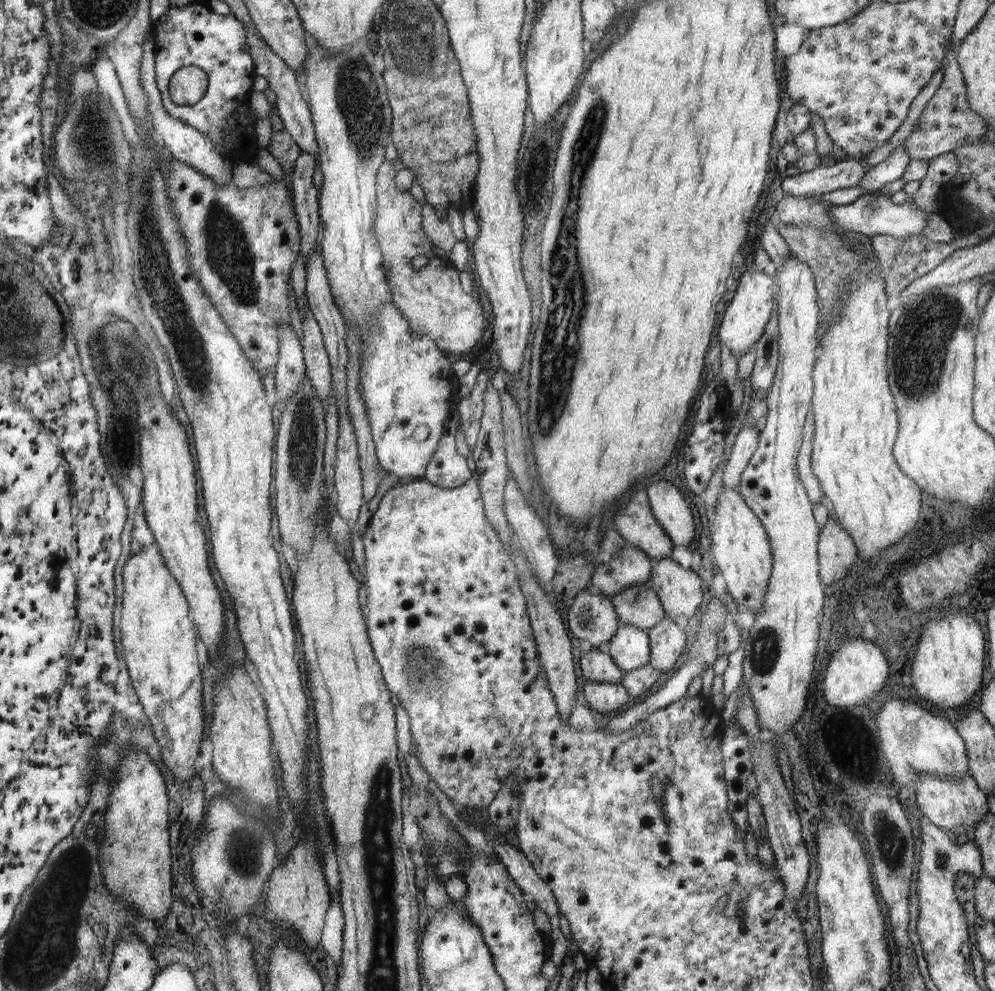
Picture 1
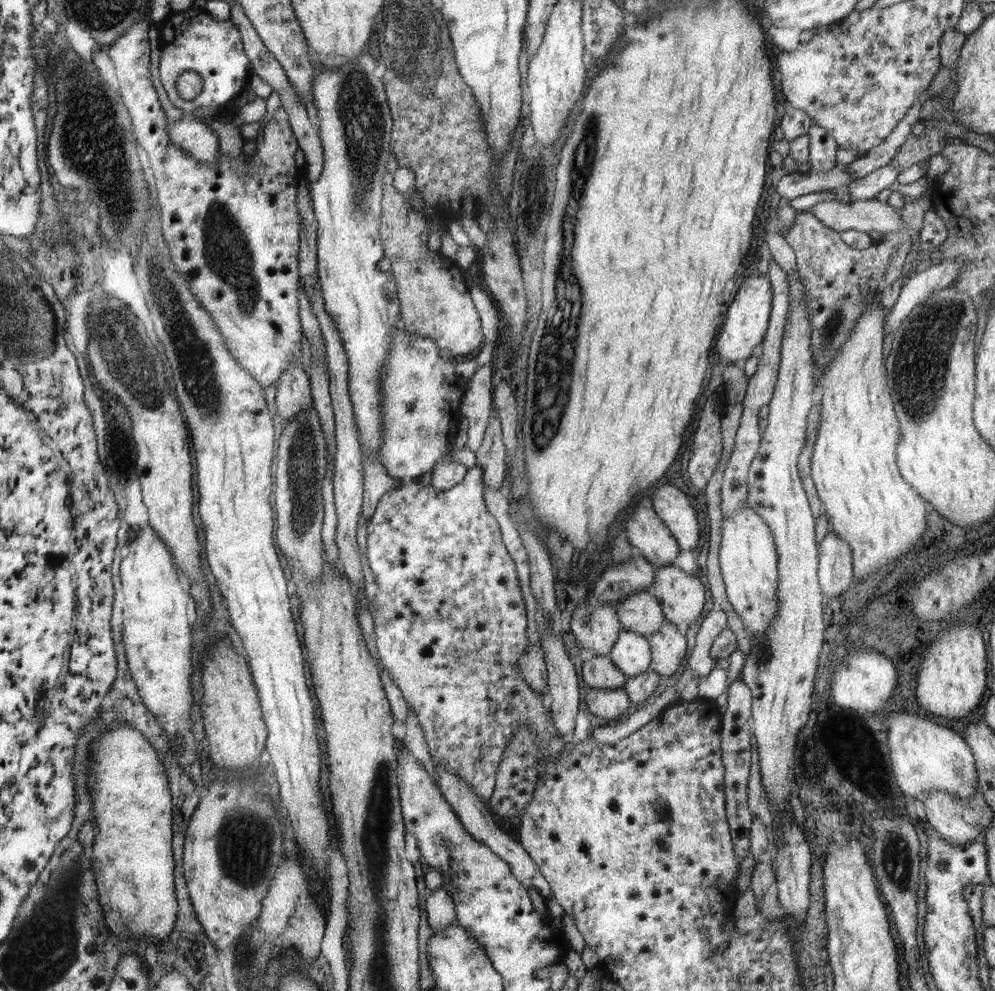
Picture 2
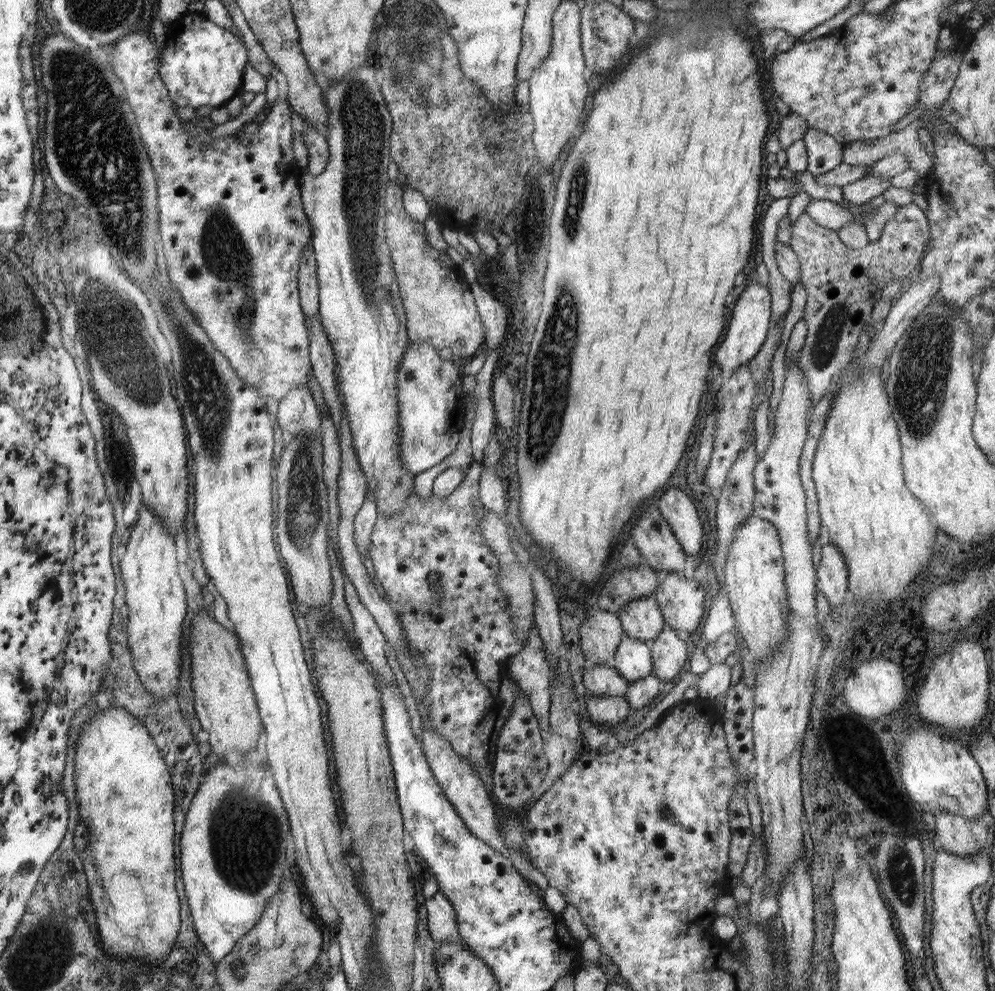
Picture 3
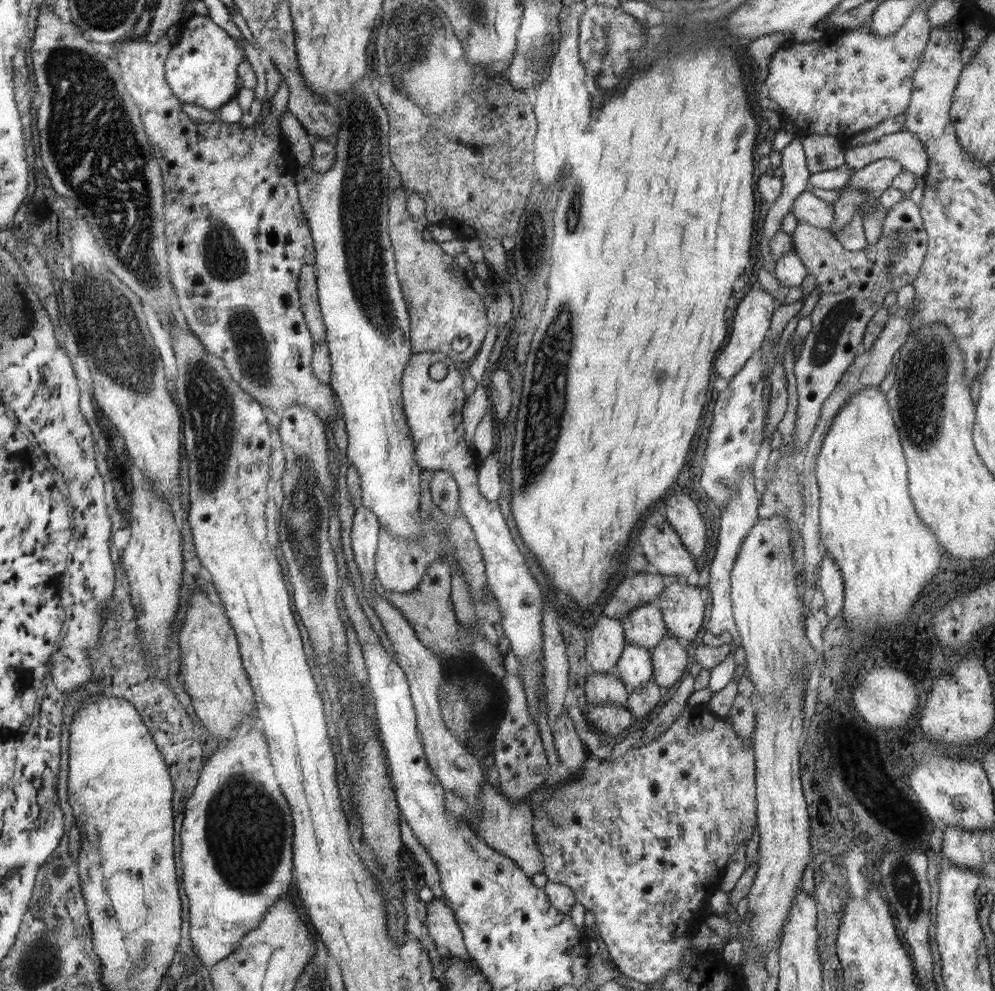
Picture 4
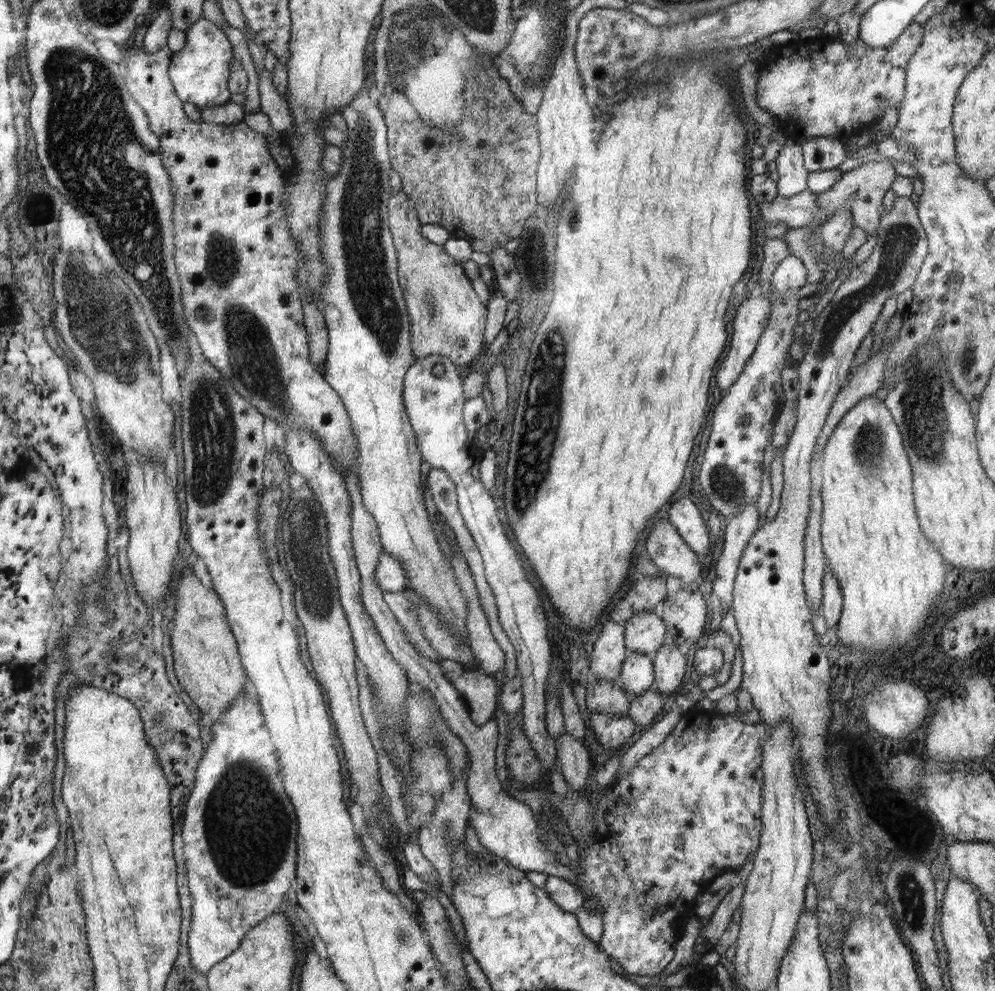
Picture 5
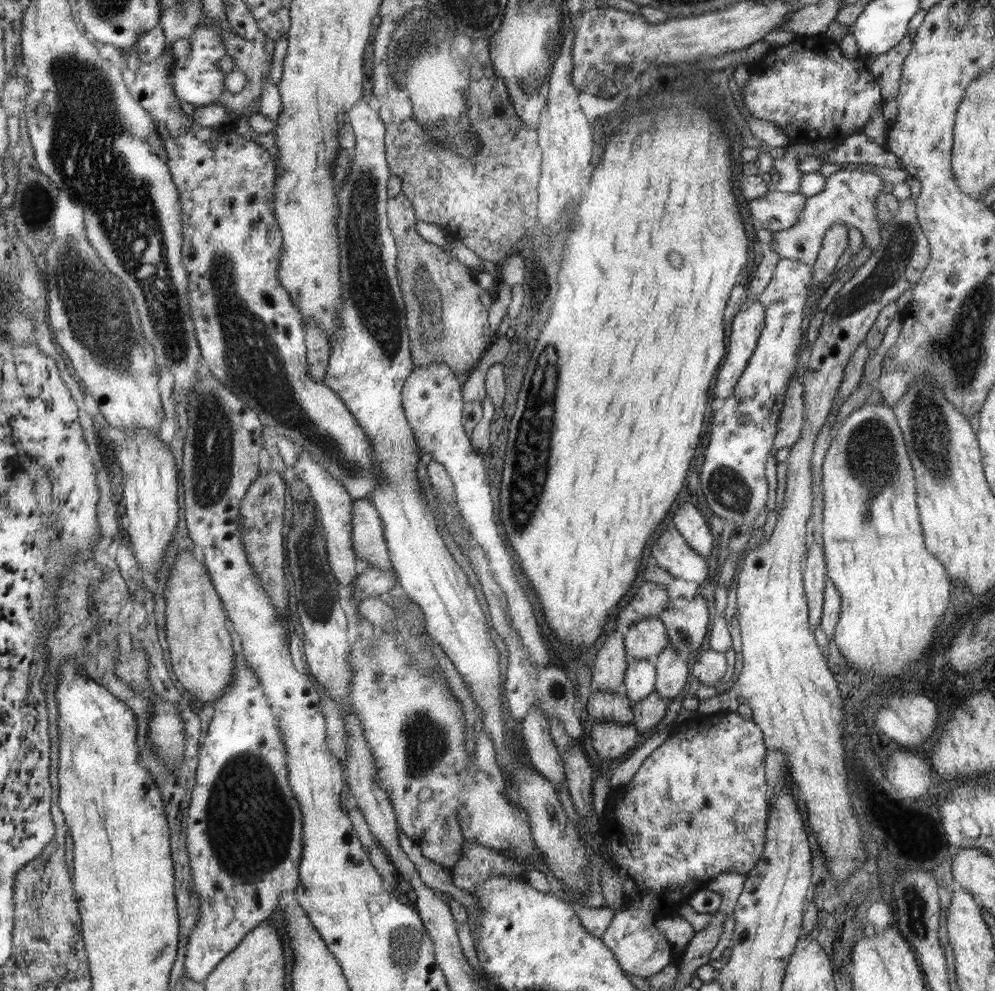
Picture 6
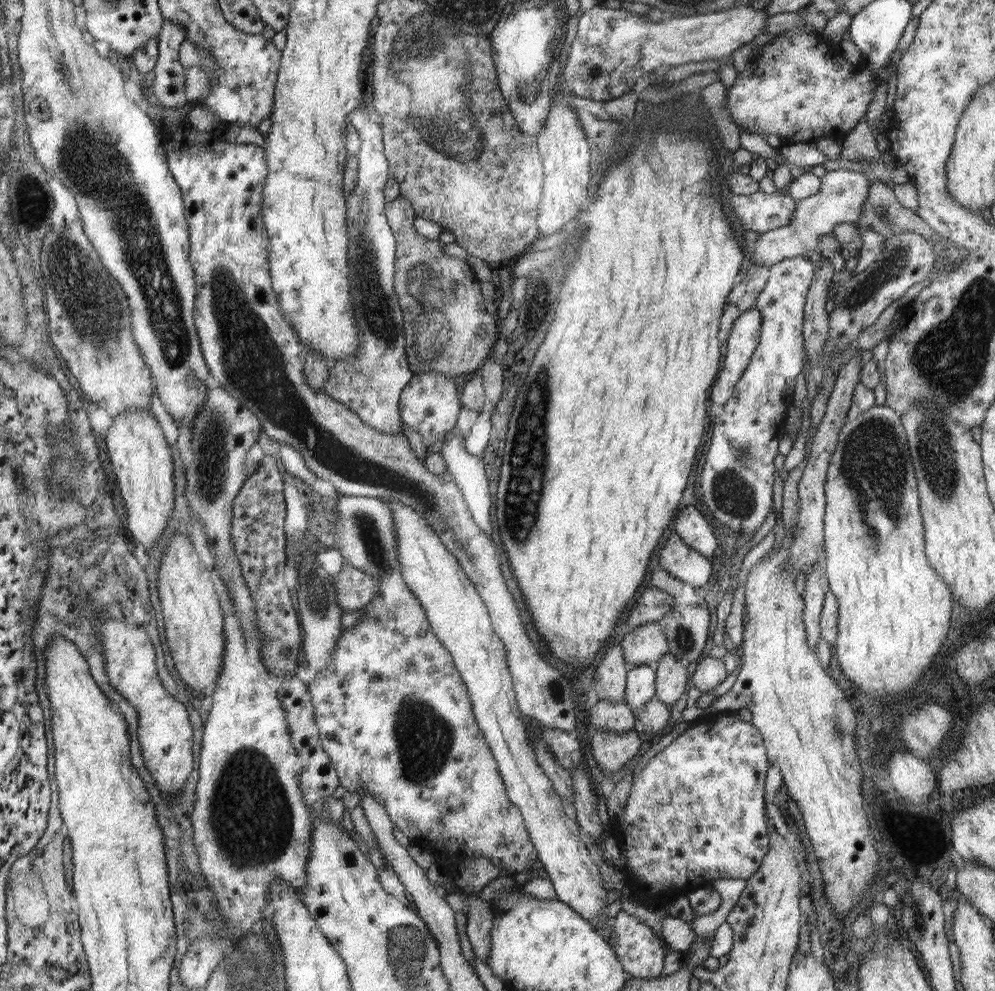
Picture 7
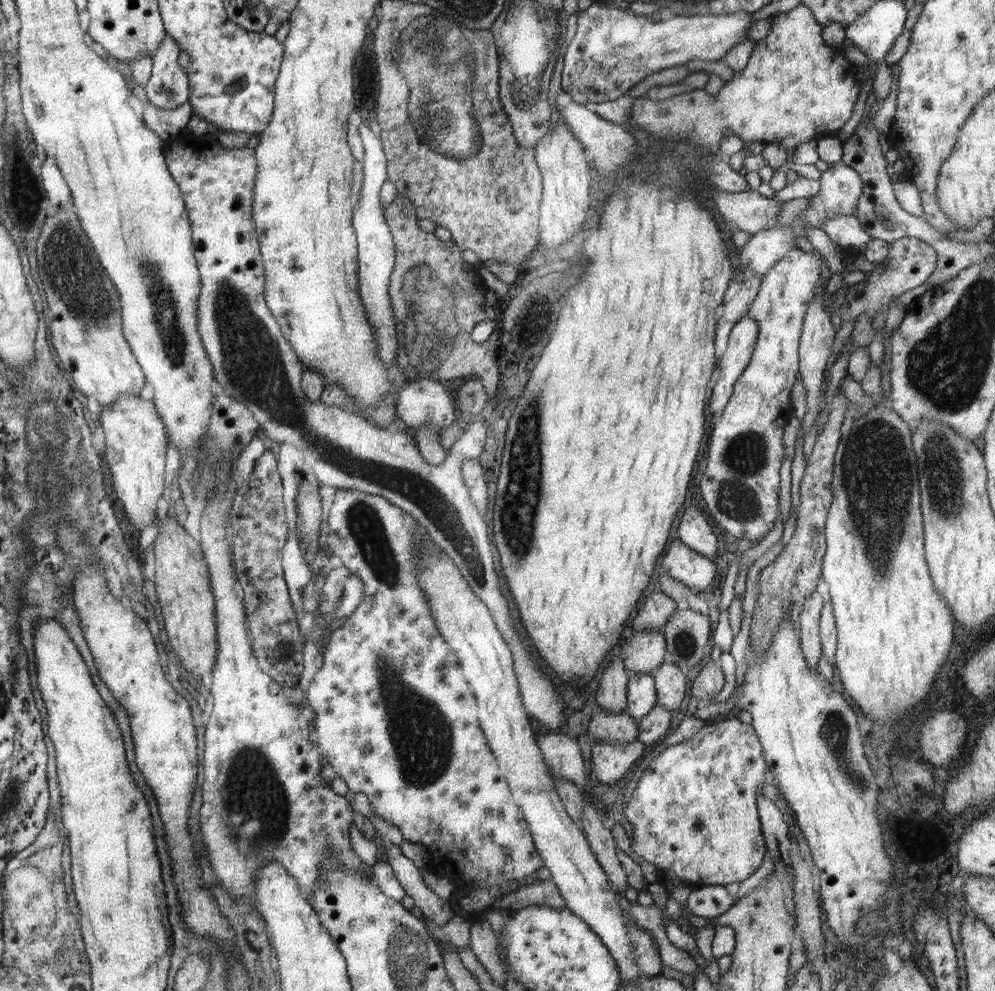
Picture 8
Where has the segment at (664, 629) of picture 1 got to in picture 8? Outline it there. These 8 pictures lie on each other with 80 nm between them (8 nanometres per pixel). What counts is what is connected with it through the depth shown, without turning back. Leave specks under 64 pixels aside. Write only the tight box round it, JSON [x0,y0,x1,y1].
[654,660,688,712]

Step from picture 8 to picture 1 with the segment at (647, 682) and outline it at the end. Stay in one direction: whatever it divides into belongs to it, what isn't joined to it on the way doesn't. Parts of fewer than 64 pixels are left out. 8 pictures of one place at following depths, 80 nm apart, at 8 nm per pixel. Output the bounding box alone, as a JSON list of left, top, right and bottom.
[605,625,650,672]

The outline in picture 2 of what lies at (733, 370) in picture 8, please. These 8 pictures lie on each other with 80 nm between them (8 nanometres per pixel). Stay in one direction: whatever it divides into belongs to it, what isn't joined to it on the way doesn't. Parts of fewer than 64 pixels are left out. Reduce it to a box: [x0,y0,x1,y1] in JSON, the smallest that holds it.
[715,276,773,364]

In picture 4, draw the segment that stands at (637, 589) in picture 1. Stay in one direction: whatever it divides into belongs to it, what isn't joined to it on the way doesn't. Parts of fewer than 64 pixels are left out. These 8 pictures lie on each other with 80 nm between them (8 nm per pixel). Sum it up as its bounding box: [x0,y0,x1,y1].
[623,602,668,650]

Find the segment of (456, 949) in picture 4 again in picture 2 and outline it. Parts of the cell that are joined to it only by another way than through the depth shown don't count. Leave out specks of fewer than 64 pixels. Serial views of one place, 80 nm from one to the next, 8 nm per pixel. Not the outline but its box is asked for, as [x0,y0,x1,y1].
[426,886,456,931]

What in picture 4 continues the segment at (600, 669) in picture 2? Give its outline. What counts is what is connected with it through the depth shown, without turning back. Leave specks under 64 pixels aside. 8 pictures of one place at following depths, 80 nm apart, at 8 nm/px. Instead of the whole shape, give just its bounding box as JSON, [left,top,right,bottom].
[585,672,631,706]

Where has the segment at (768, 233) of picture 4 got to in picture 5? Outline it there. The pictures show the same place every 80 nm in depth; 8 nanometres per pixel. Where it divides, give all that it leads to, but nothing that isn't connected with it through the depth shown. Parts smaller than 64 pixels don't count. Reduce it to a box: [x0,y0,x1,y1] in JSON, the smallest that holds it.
[775,139,808,198]

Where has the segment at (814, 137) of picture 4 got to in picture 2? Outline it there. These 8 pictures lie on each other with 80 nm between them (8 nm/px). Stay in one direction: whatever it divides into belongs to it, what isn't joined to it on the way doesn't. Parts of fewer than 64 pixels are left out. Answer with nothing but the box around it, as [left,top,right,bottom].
[809,124,839,171]

